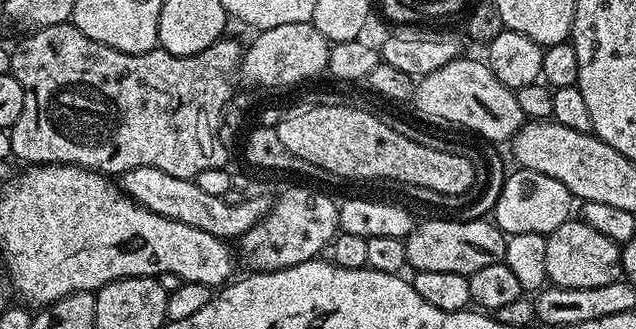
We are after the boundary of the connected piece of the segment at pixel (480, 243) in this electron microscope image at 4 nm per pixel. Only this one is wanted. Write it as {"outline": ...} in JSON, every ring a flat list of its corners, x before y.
{"outline":[[491,219,479,220,424,220,415,225,404,240,408,268,422,270,447,270,450,274,469,277,482,266,501,263,506,254,506,236]]}

